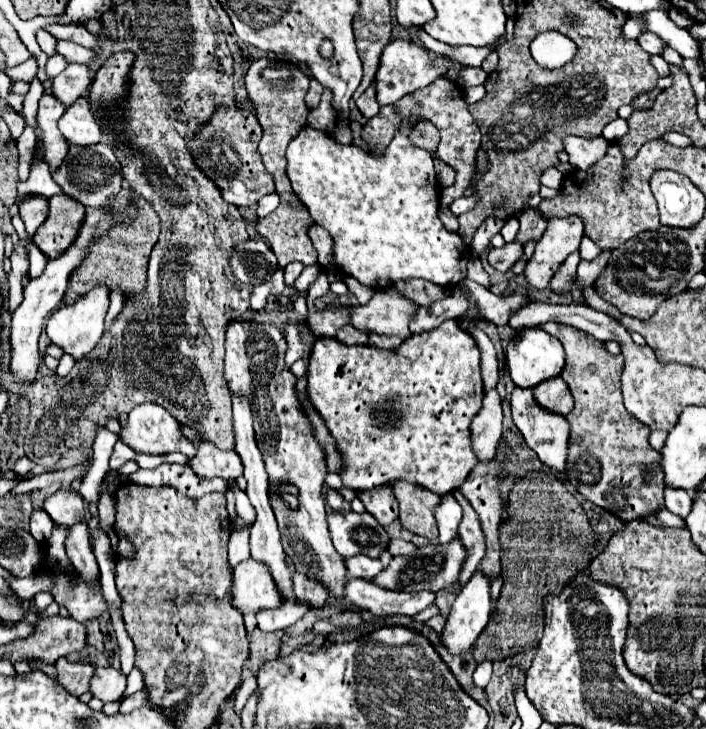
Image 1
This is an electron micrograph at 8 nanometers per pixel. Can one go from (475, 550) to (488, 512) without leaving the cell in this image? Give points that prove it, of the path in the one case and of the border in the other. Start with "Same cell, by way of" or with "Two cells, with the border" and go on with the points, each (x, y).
Two cells, with the border (457, 490), (465, 495), (465, 498), (467, 498), (470, 505), (477, 512), (483, 534), (485, 535), (486, 552), (478, 567), (478, 571)

